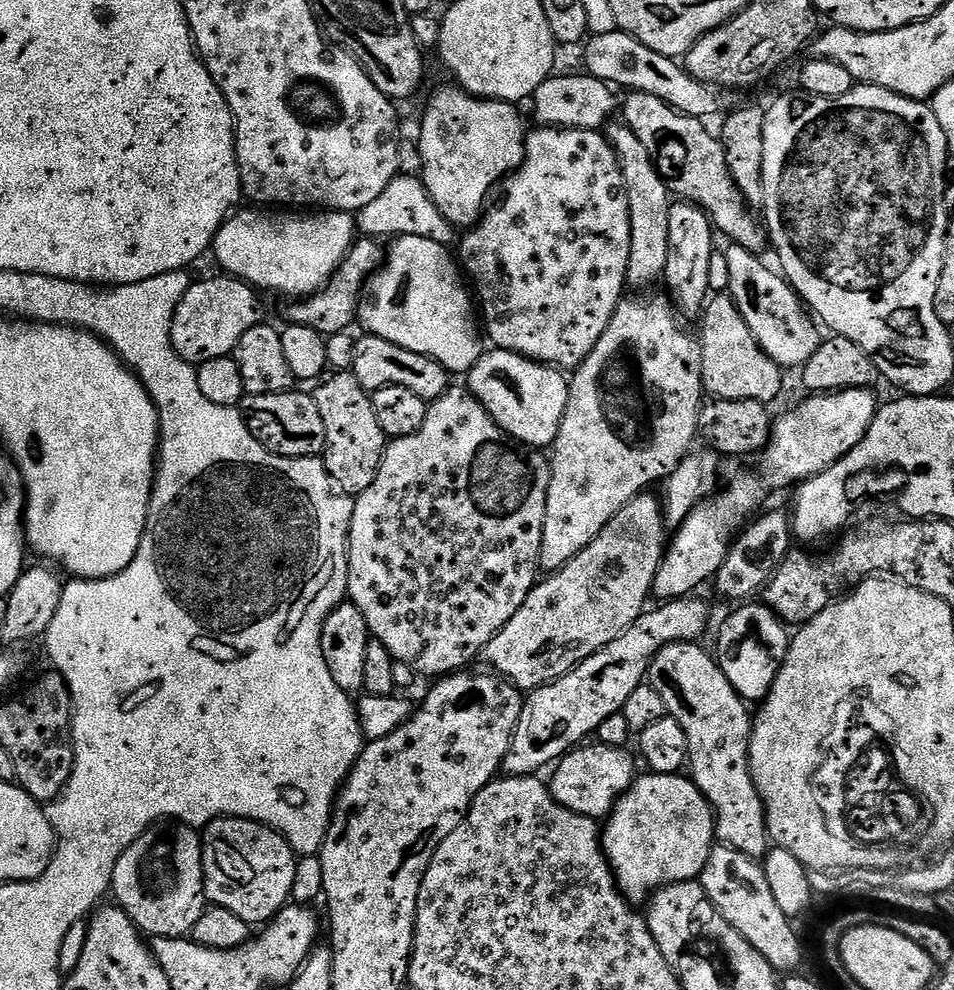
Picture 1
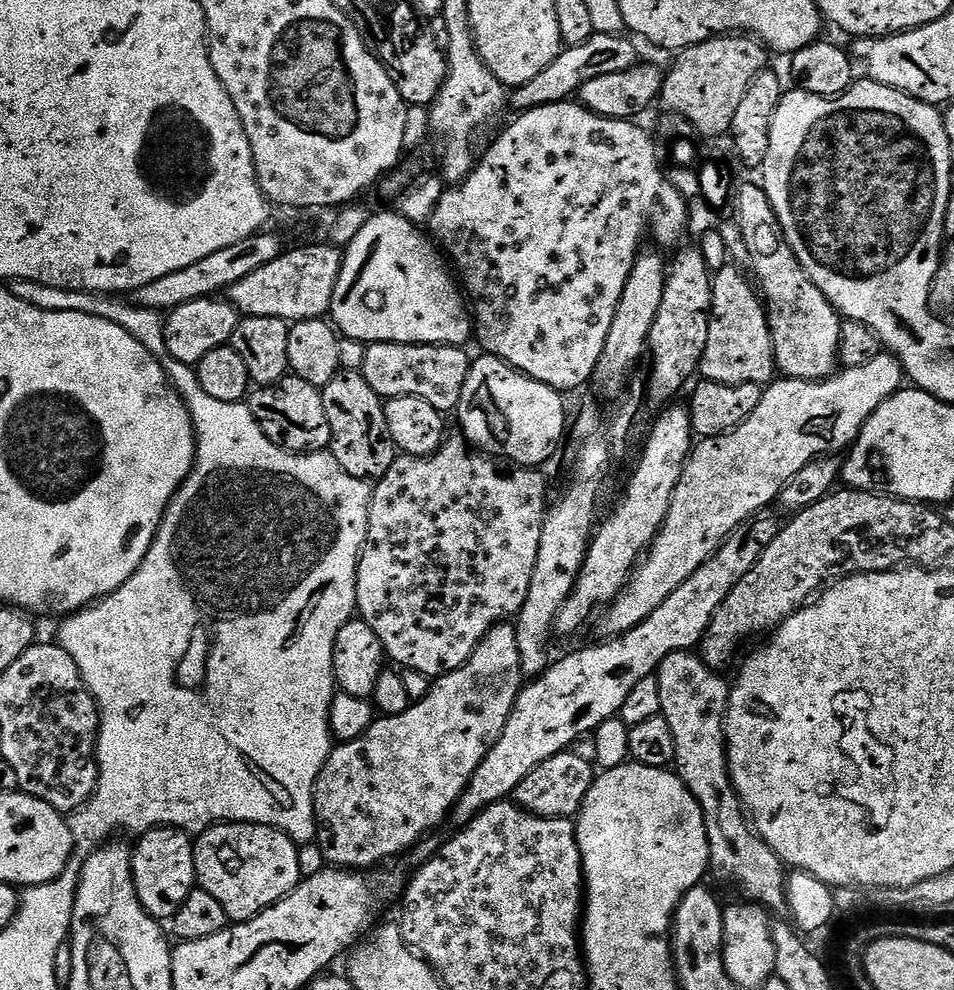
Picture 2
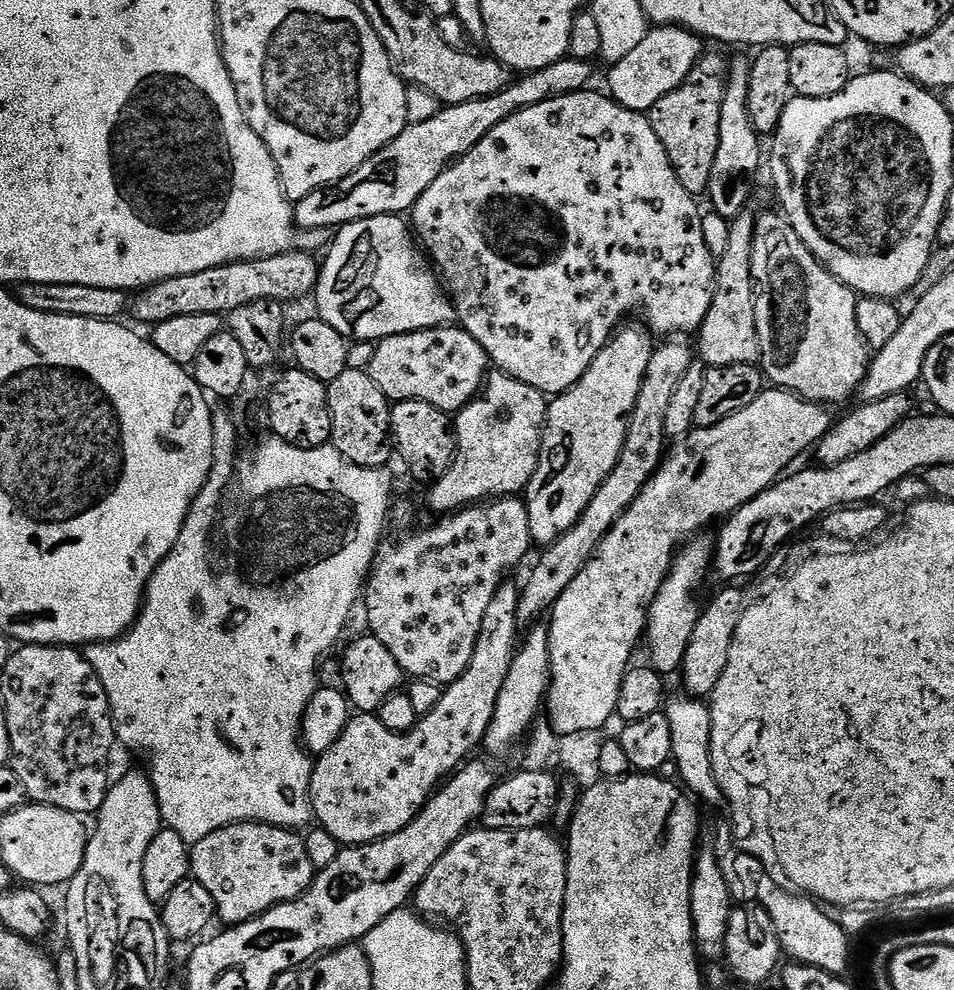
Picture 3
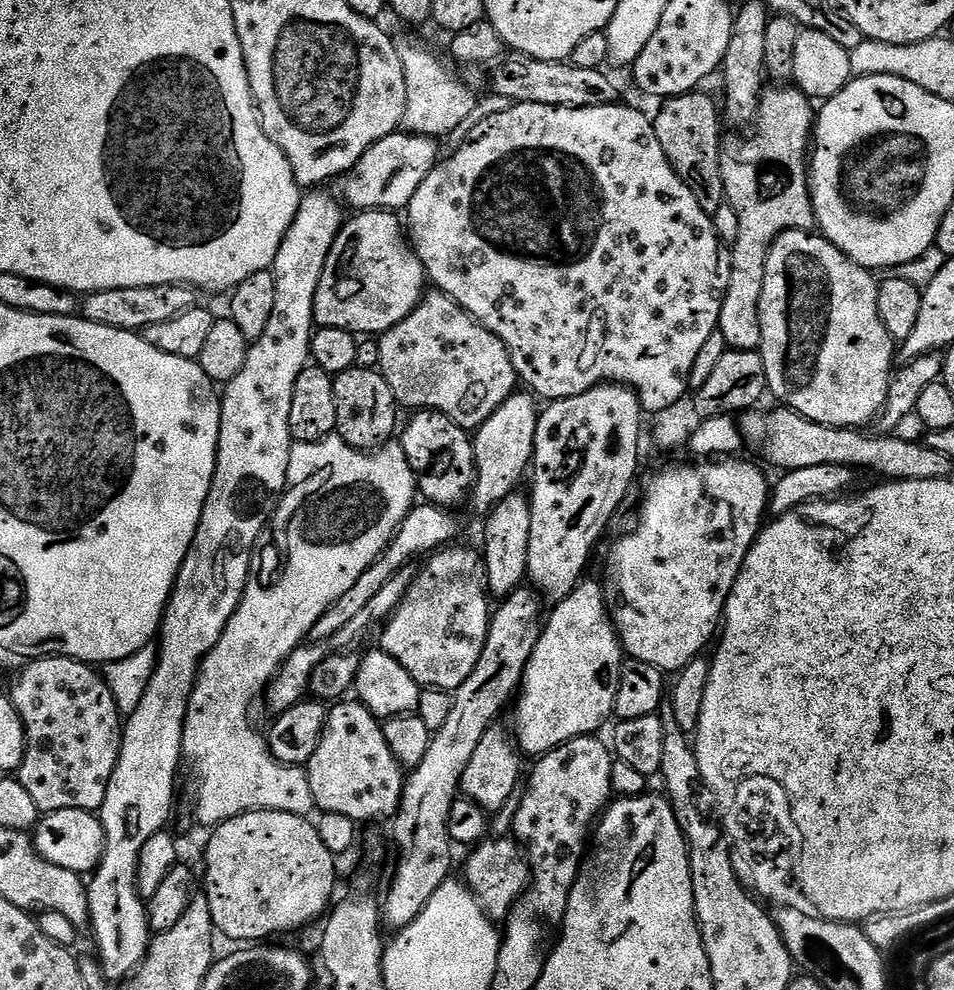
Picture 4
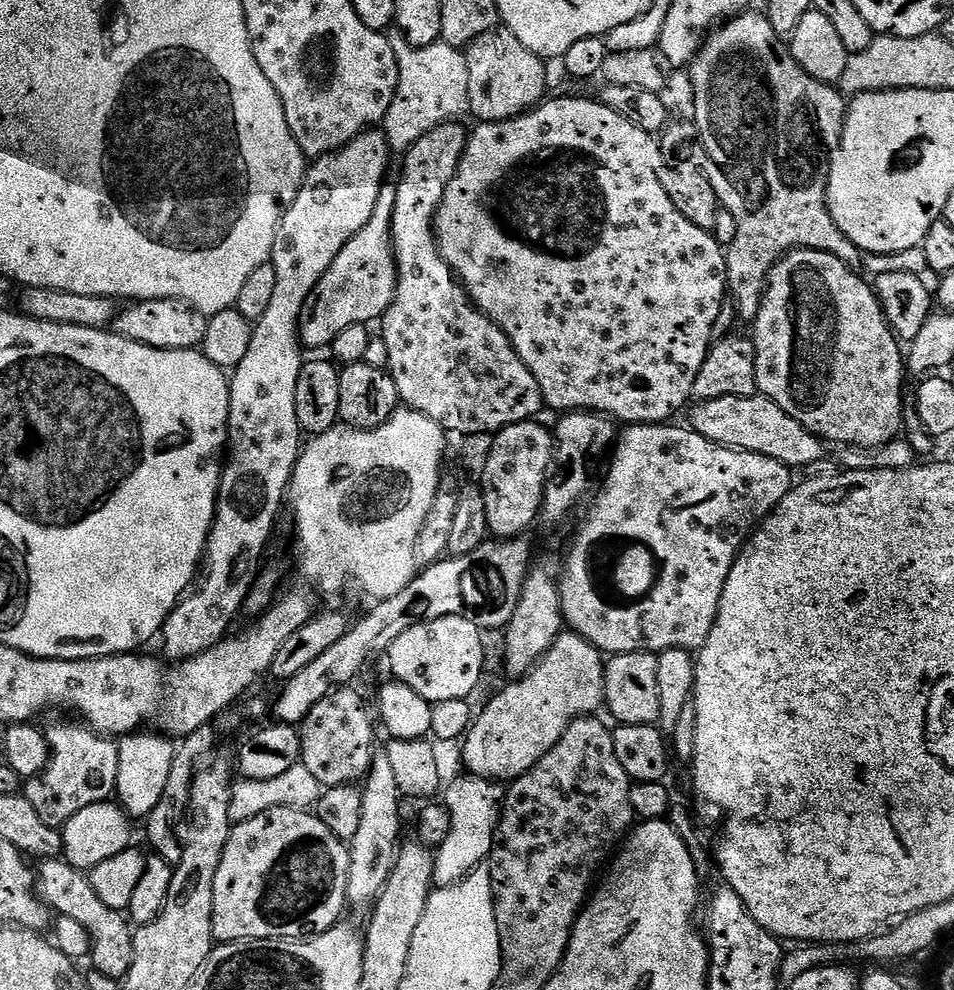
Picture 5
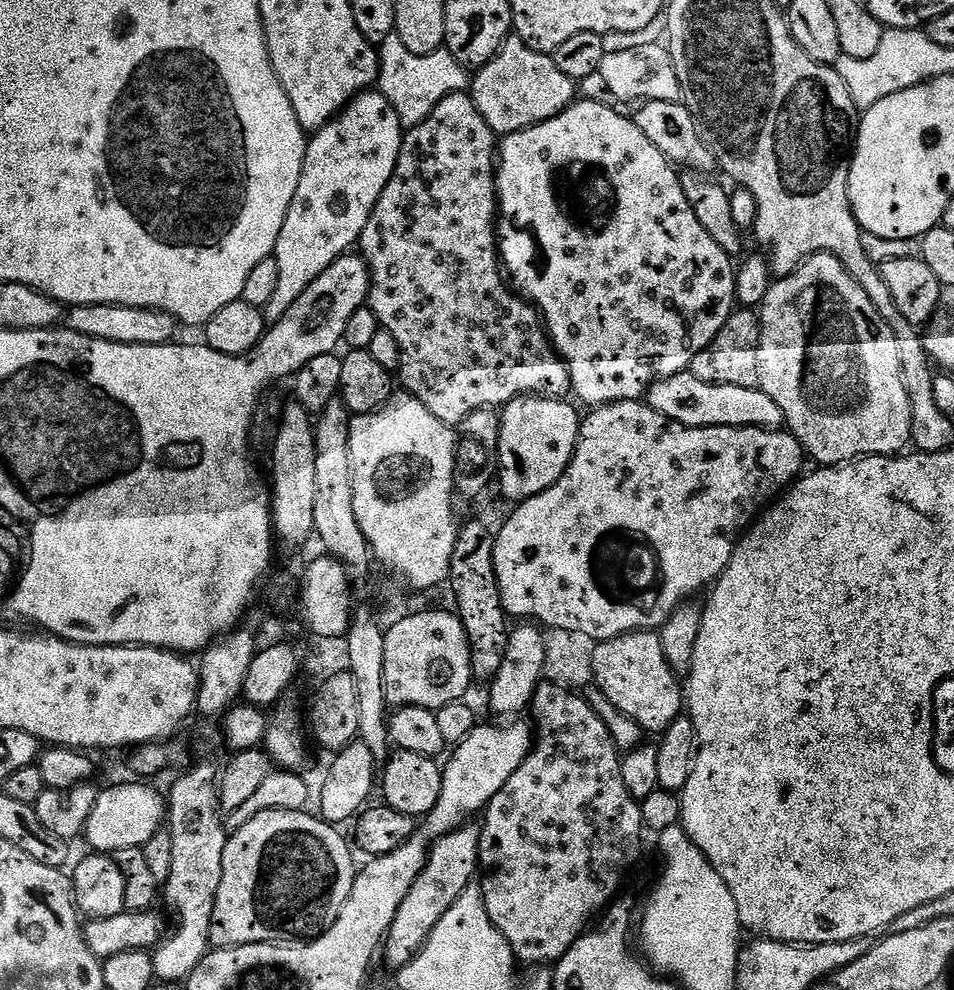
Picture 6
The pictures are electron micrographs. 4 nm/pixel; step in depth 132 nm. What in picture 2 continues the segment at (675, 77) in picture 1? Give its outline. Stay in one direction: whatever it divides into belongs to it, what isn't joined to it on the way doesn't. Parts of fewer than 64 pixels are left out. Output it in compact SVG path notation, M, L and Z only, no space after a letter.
M598 32L586 42L582 42L582 46L564 48L554 58L554 62L550 62L550 66L546 66L546 70L542 70L542 74L530 78L530 82L526 82L521 88L515 89L511 93L511 107L516 107L515 111L521 113L538 106L557 104L569 99L573 94L579 93L580 88L586 82L591 82L594 78L602 78L602 74L622 74L626 70L630 70L638 60L636 48L631 42L633 43L624 34L611 36L605 32Z

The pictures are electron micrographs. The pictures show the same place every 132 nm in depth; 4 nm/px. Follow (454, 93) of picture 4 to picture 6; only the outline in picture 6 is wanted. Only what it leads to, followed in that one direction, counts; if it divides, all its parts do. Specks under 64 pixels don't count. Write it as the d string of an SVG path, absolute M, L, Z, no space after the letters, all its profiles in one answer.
M390 35L378 46L380 58L380 79L378 81L378 91L383 94L394 106L398 114L401 125L405 129L418 126L446 98L455 92L468 92L470 88L469 69L463 68L450 54L448 49L439 48L434 54L410 54L406 46L402 46L402 38Z

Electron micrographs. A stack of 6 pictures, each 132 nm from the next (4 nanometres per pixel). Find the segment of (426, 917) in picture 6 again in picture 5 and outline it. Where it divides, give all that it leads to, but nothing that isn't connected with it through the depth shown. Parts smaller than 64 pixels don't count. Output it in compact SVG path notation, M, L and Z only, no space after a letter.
M463 775L454 777L449 784L447 781L442 788L442 803L450 814L450 834L446 834L446 838L434 852L432 883L436 888L449 888L462 882L491 857L492 847L496 844L505 785L481 776Z

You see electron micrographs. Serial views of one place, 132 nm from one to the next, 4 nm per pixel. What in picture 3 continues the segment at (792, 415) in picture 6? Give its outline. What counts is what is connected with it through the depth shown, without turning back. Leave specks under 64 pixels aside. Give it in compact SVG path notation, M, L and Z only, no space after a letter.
M768 212L761 220L755 221L756 237L752 243L752 279L758 285L758 295L756 298L756 329L758 330L758 342L760 343L760 359L762 371L769 381L775 387L785 389L789 392L796 393L797 396L803 396L805 400L814 400L817 404L825 406L833 406L832 404L840 404L843 400L848 400L851 396L855 397L860 391L860 386L864 382L865 376L868 374L868 366L870 363L870 349L868 343L862 338L862 334L858 330L858 310L856 302L857 293L851 288L845 286L838 278L834 278L834 274L830 274L830 270L826 270L822 266L822 262L818 262L818 258L814 258L814 254L810 254L810 250L802 242L802 238L798 238L798 234L792 229L791 224L783 215Z

